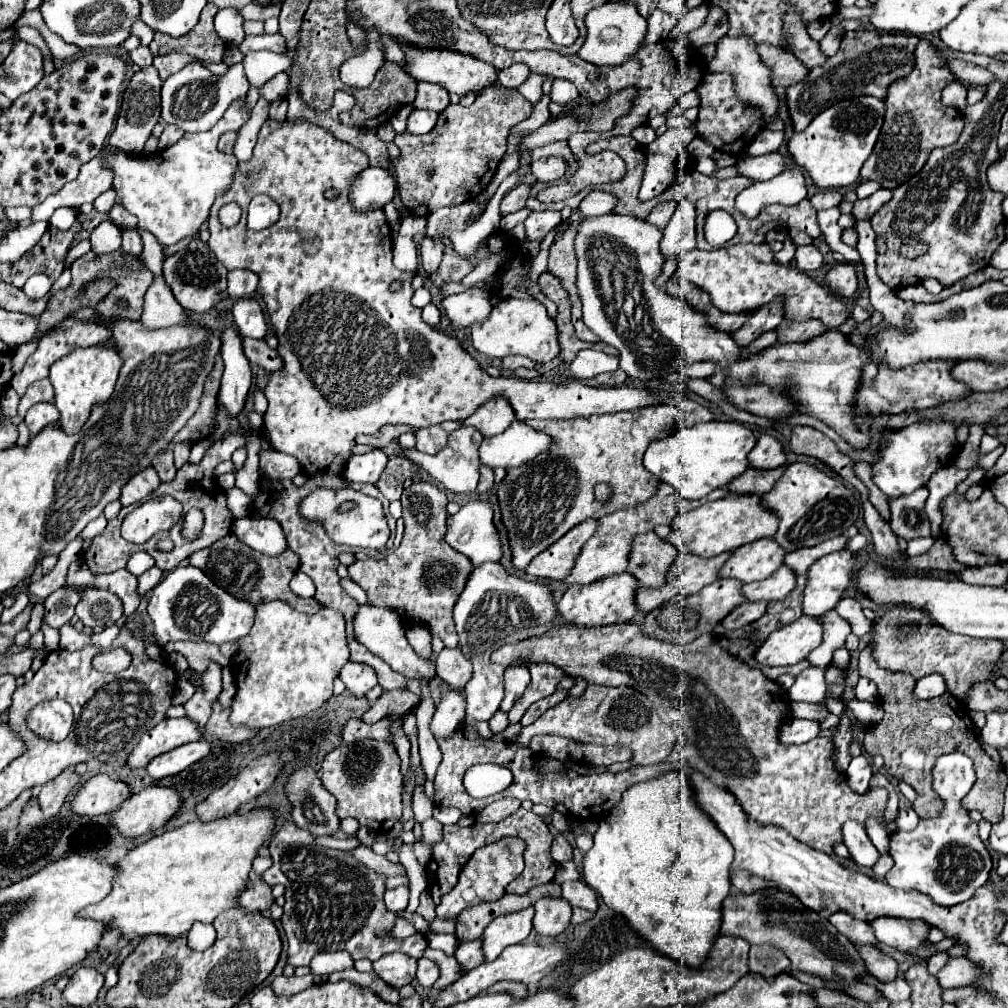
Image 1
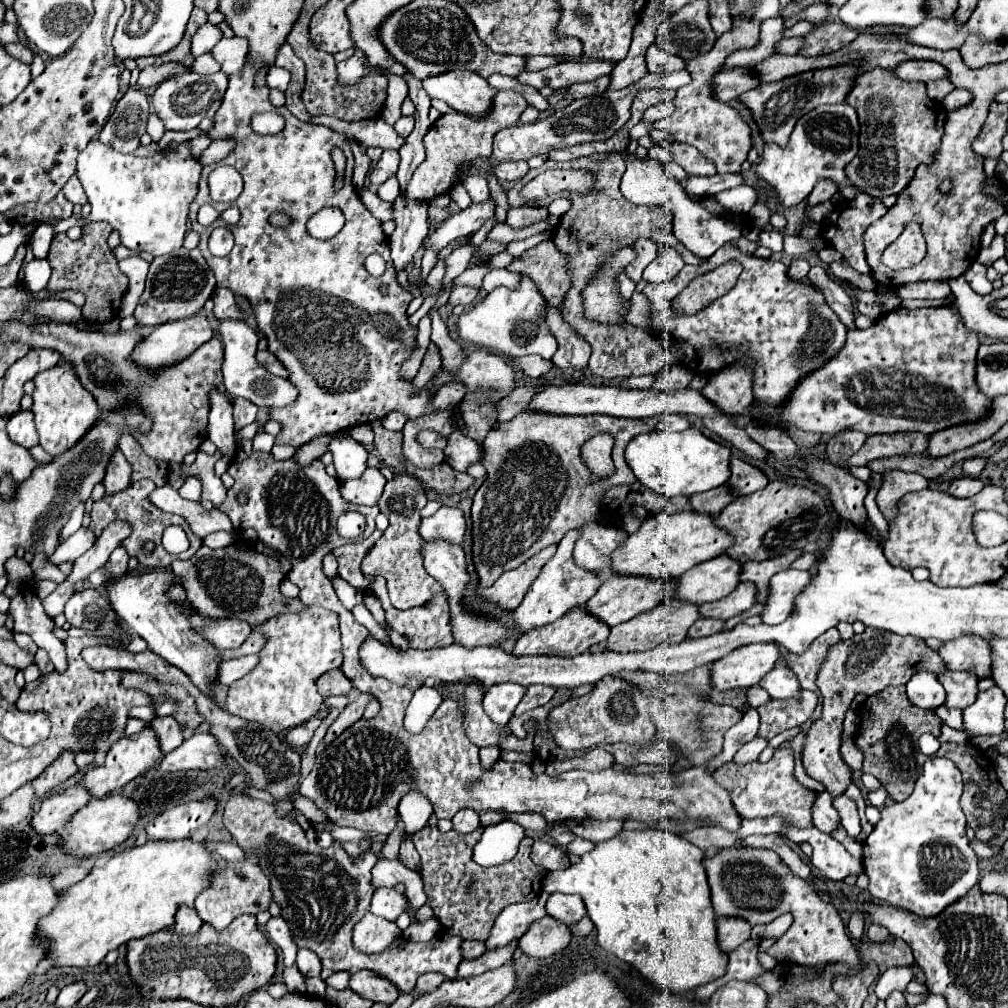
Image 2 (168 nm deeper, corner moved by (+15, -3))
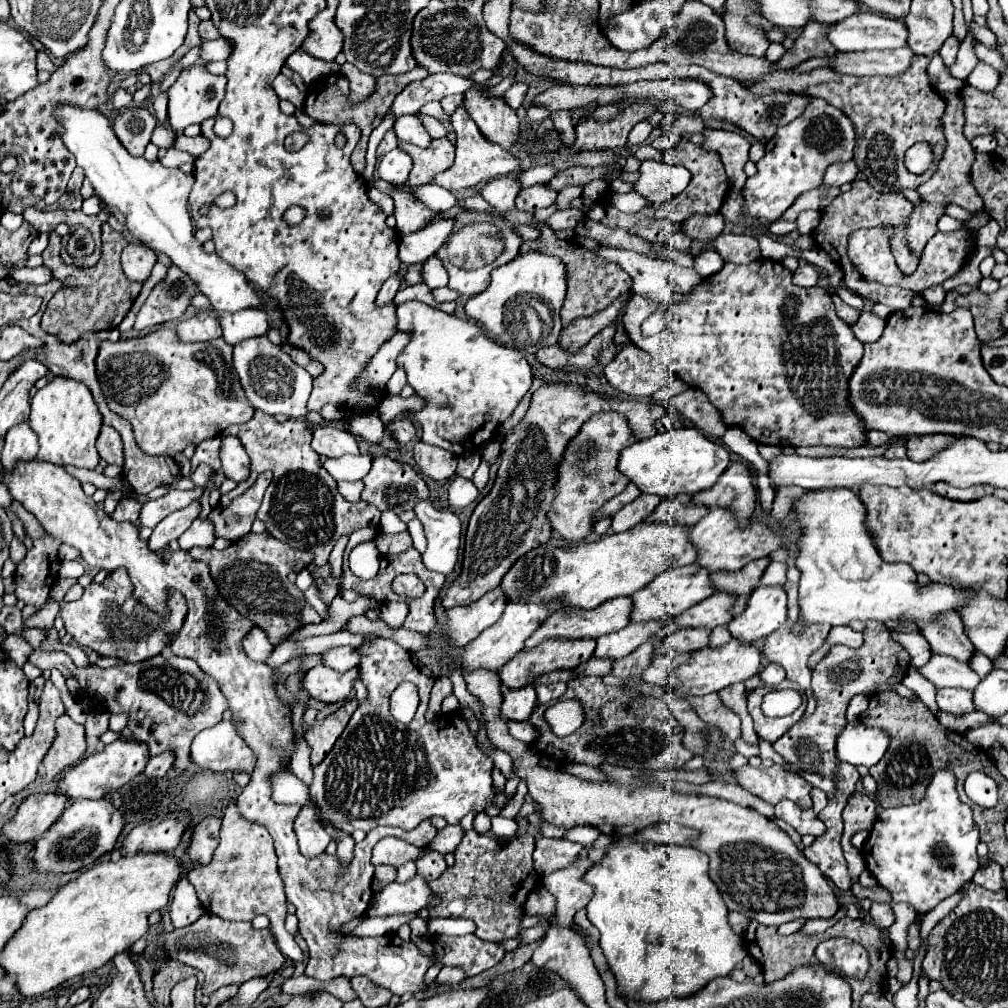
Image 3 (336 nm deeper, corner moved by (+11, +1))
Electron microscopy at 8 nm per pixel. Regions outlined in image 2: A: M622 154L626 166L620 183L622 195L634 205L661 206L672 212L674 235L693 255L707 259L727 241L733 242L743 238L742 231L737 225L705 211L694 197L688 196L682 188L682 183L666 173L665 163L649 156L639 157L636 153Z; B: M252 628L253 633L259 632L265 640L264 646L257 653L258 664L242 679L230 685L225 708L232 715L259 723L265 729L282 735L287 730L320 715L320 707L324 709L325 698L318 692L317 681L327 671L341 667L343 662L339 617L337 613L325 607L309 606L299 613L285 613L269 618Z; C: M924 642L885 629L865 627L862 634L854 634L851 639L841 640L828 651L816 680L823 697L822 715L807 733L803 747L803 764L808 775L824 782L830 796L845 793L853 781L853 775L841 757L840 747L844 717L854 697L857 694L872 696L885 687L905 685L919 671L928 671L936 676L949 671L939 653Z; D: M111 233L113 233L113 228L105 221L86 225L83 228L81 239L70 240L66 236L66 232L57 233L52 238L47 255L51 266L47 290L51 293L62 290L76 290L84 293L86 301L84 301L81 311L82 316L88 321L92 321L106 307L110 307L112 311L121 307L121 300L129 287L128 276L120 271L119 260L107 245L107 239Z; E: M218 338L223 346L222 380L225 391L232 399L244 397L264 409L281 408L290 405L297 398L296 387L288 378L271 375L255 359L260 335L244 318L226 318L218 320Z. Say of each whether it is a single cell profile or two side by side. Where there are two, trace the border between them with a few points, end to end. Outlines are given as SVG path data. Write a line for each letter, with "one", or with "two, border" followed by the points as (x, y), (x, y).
A: one
B: one
C: one
D: one
E: one

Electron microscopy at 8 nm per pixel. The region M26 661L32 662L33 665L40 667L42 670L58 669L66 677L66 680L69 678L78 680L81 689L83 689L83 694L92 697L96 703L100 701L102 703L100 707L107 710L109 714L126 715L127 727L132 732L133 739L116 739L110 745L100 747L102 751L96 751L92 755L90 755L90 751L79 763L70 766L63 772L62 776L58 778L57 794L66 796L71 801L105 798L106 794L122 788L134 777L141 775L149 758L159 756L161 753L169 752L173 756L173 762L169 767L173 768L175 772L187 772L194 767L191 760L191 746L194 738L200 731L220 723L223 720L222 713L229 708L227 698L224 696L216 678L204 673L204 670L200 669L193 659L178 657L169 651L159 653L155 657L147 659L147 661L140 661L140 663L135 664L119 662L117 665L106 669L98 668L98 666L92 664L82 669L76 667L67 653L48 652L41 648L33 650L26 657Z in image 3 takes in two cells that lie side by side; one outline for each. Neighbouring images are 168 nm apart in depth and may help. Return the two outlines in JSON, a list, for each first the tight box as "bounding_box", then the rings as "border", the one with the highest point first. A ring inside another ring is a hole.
[{"bounding_box":[26,648,229,773],"border":[[[41,648],[33,650],[33,652],[28,657],[26,657],[26,661],[32,662],[33,665],[36,665],[36,667],[40,667],[40,669],[42,670],[58,669],[58,671],[60,671],[60,673],[62,673],[62,675],[66,677],[66,680],[68,680],[69,678],[74,678],[78,680],[81,689],[83,689],[83,694],[92,697],[96,703],[100,701],[100,703],[102,703],[100,707],[107,710],[109,714],[126,715],[127,727],[132,732],[133,739],[137,739],[137,741],[141,741],[141,744],[145,744],[148,746],[149,758],[159,756],[161,753],[169,752],[169,754],[173,756],[173,762],[171,762],[169,767],[173,768],[173,770],[177,773],[185,773],[187,772],[187,770],[194,767],[193,761],[191,760],[191,746],[194,738],[196,737],[196,735],[198,735],[198,733],[200,733],[200,731],[211,728],[213,725],[220,723],[220,721],[223,720],[222,713],[224,713],[226,709],[228,710],[229,708],[227,698],[224,696],[223,690],[221,690],[219,682],[216,681],[216,678],[210,677],[208,674],[204,673],[204,670],[200,669],[200,667],[196,664],[196,661],[194,661],[193,659],[178,657],[177,655],[173,655],[173,653],[169,651],[159,653],[155,657],[147,659],[147,661],[140,661],[140,663],[135,664],[119,662],[117,665],[114,665],[113,667],[110,666],[106,669],[98,668],[98,666],[92,664],[82,669],[80,667],[76,667],[67,653],[63,653],[60,651],[48,652]]]},{"bounding_box":[57,739,149,801],"border":[[[116,739],[110,745],[100,747],[102,751],[91,751],[86,753],[79,763],[70,766],[57,782],[57,794],[66,796],[67,799],[75,801],[75,799],[102,799],[105,795],[116,791],[126,785],[137,775],[141,775],[144,771],[146,762],[149,761],[148,746],[141,744],[137,739]]]}]

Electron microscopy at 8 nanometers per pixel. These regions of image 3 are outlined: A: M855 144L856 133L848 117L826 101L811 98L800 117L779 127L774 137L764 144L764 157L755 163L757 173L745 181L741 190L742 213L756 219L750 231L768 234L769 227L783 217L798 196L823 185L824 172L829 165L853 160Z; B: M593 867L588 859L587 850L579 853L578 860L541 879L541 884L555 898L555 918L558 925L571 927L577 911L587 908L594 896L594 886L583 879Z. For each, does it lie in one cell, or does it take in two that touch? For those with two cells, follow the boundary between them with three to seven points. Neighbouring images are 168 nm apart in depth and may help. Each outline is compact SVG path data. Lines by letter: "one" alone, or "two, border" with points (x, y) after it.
A: one
B: one

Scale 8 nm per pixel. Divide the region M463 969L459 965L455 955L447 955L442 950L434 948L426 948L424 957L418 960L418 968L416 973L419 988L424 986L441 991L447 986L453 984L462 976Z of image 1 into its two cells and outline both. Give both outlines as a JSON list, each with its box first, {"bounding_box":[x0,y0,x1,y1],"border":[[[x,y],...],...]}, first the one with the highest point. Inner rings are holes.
[{"bounding_box":[424,947,463,992],"border":[[[427,947],[424,950],[424,957],[439,966],[439,978],[435,981],[435,985],[432,986],[432,989],[436,989],[437,992],[447,988],[462,976],[463,969],[455,959],[455,955],[447,955],[442,950]]]},{"bounding_box":[416,957,440,990],"border":[[[427,957],[418,960],[418,968],[416,973],[417,982],[420,984],[419,988],[423,989],[424,986],[429,990],[435,985],[440,975],[439,966]]]}]

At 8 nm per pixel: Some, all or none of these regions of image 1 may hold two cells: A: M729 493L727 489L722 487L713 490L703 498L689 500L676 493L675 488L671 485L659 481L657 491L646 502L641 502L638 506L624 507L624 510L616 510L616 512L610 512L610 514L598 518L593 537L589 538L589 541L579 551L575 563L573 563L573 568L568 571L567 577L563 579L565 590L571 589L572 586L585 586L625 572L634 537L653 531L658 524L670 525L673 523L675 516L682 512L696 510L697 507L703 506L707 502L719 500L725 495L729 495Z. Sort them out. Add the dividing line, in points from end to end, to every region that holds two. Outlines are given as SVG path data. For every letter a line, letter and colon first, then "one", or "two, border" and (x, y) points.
A: one

